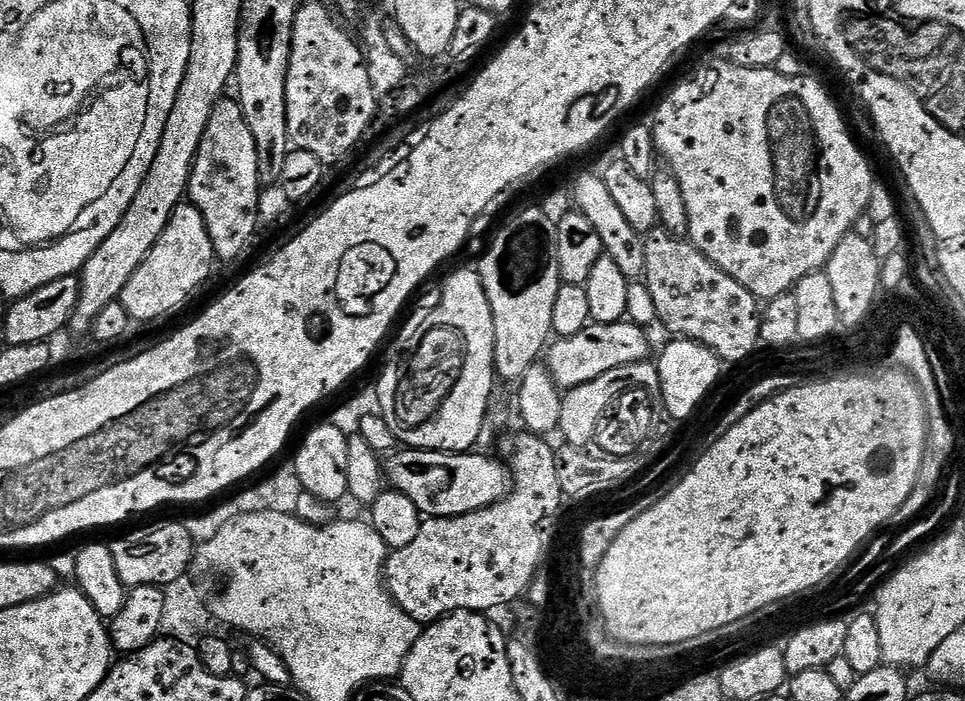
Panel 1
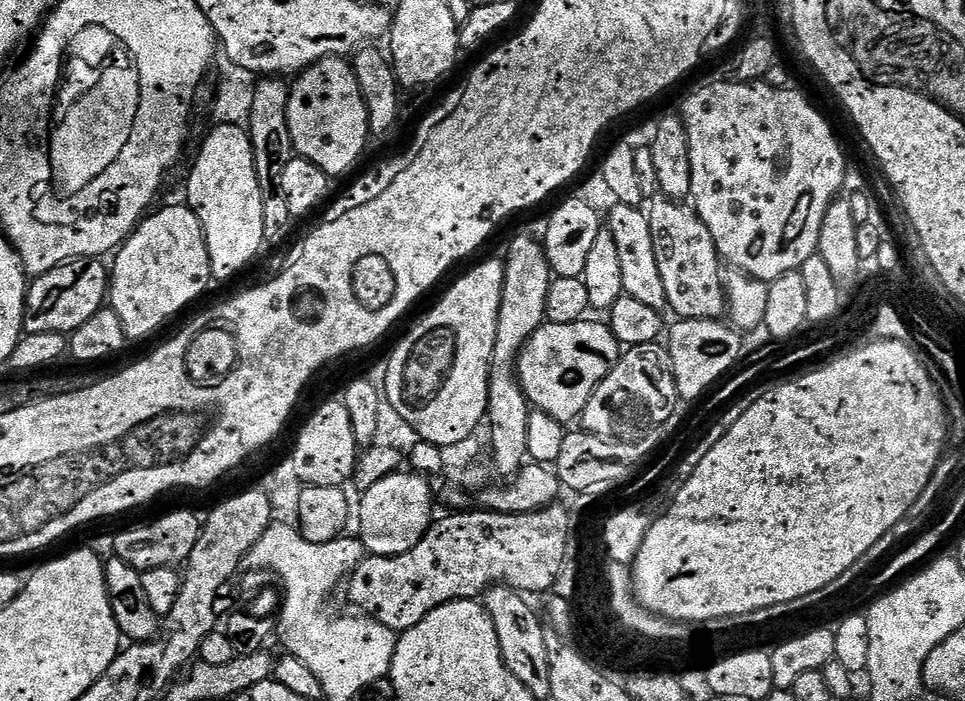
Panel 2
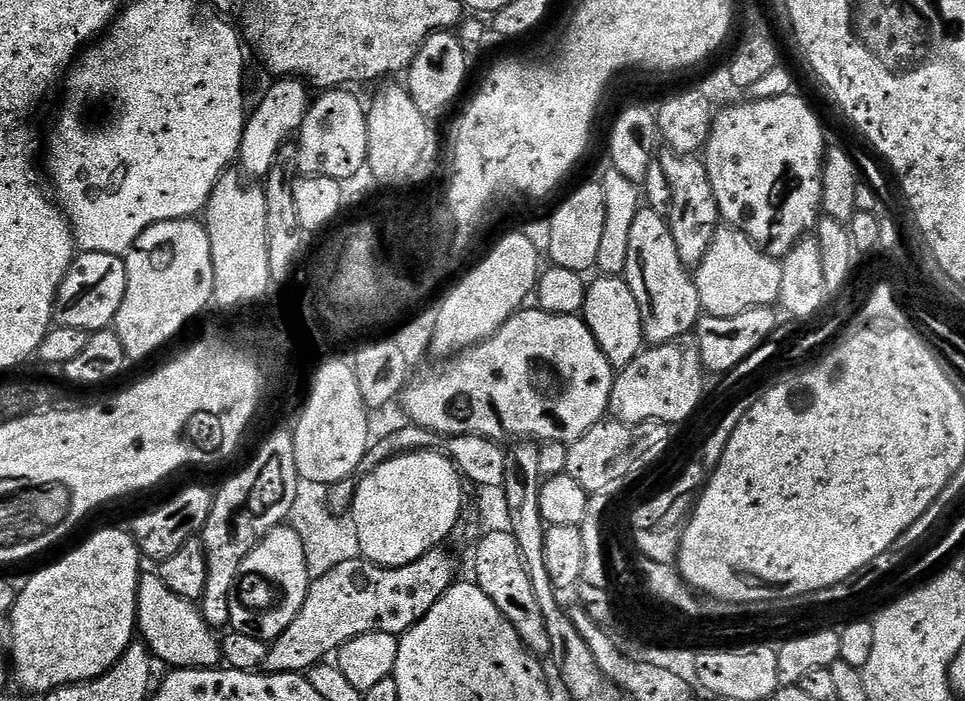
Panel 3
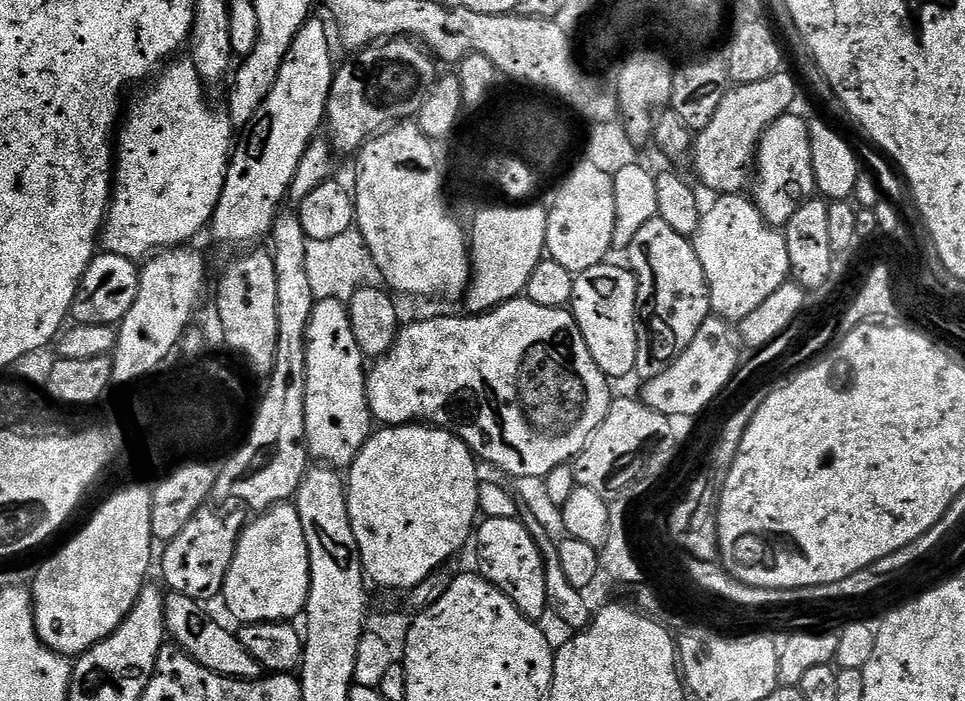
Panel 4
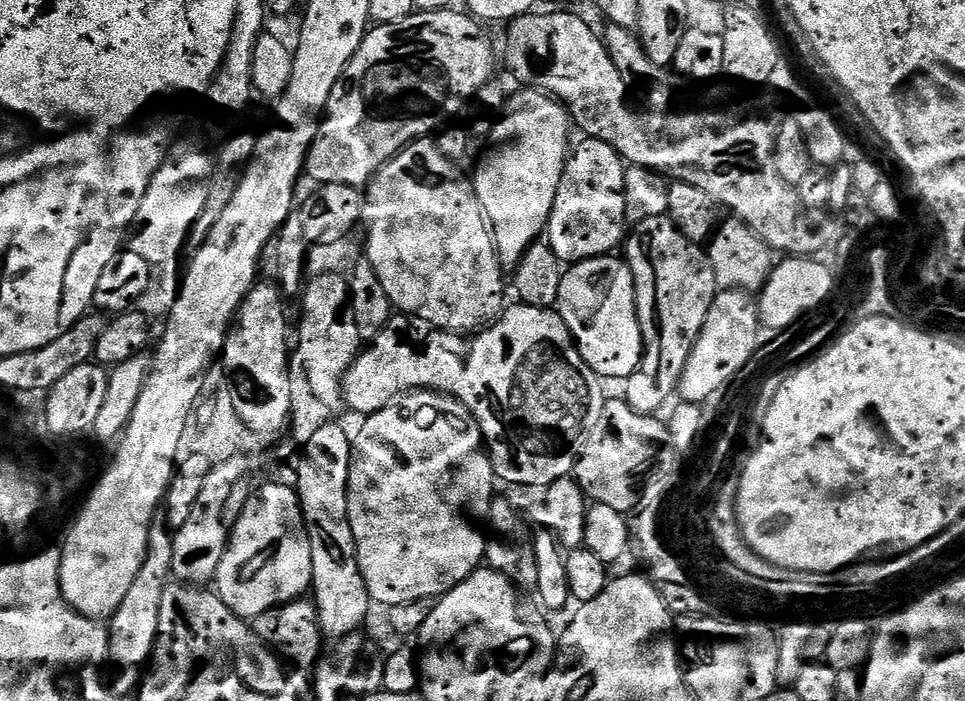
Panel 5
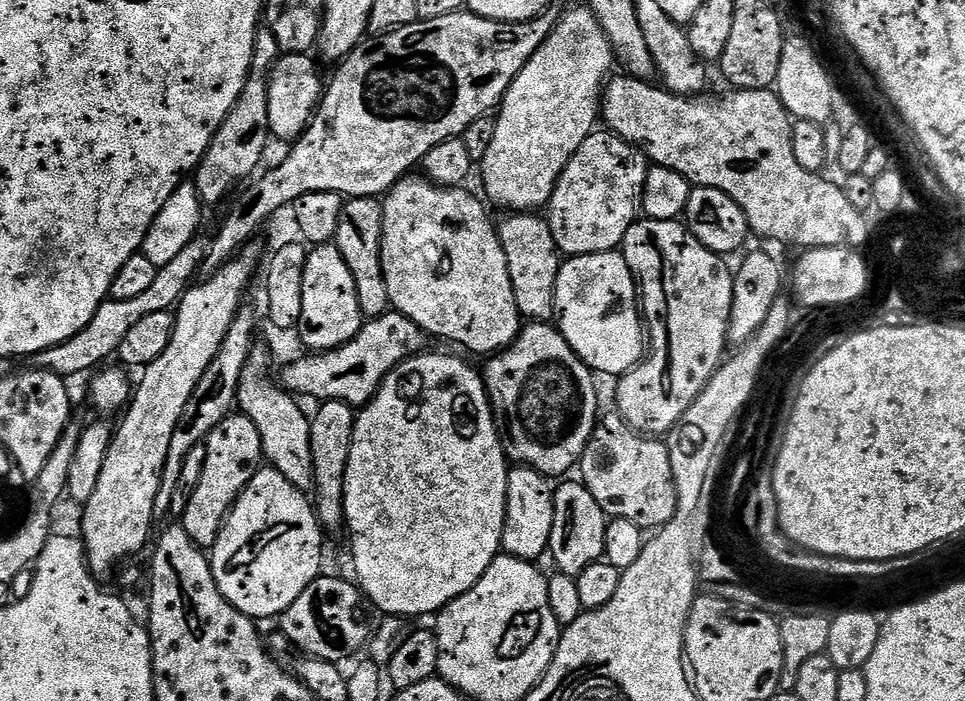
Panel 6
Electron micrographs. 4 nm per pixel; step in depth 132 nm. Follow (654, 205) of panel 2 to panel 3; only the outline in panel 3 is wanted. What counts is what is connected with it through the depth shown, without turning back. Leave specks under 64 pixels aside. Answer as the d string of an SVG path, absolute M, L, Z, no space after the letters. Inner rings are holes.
M664 150L661 156L659 153L658 163L662 166L662 174L666 174L666 182L670 184L670 206L666 219L678 250L678 258L682 258L686 266L697 266L722 224L704 161L696 156L678 156L671 150Z

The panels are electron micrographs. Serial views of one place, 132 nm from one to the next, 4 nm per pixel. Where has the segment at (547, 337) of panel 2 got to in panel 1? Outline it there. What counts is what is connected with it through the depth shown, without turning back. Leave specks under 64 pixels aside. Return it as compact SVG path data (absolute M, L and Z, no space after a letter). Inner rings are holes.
M627 319L620 320L617 324L588 324L578 330L578 334L559 337L547 349L548 372L561 389L567 390L582 386L607 372L637 364L650 356L648 336L644 332L647 331L641 325L631 323Z

